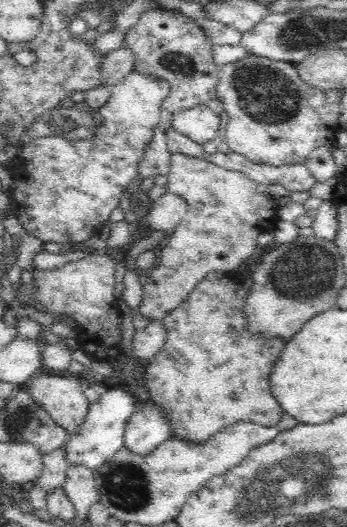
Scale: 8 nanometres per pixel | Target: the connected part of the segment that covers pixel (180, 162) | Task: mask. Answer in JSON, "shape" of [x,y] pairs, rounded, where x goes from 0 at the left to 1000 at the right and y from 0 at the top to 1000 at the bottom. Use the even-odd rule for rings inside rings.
{"shape":[[[519,290],[493,292],[478,357],[484,364],[522,372],[539,383],[539,402],[519,427],[452,471],[455,497],[412,539],[412,562],[395,588],[432,603],[432,609],[467,605],[501,584],[513,584],[605,516],[709,514],[746,486],[749,472],[738,461],[744,448],[778,442],[804,417],[795,408],[804,389],[772,366],[772,351],[732,345],[715,332],[640,319],[599,302]]]}

